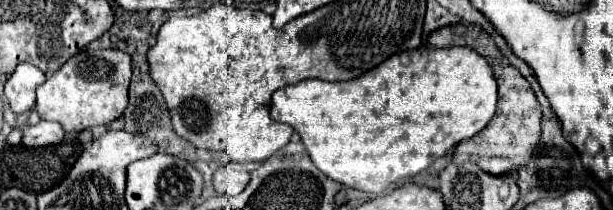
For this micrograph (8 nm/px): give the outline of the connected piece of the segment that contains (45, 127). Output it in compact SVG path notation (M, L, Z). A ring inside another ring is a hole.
M40 121L36 125L24 123L22 127L22 145L24 147L48 147L56 145L64 137L64 129L54 121Z

